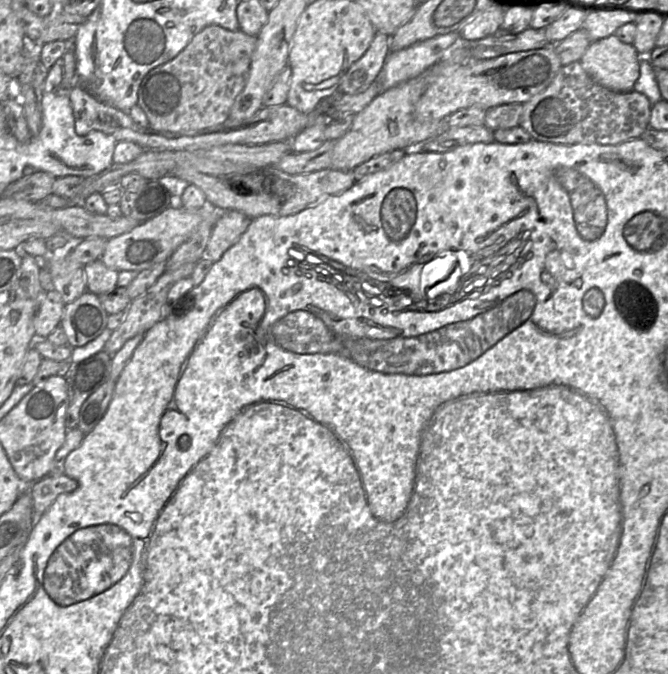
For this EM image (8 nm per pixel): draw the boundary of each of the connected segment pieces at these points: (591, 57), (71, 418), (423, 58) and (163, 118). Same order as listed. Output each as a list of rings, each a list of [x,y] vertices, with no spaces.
[[[615,35],[591,42],[580,64],[600,86],[629,92],[639,78],[640,56],[632,44],[621,42]]]
[[[102,350],[81,362],[73,363],[65,375],[68,384],[68,430],[78,427],[80,409],[85,400],[110,379],[112,356]]]
[[[448,33],[417,42],[412,46],[390,51],[376,81],[380,91],[417,77],[442,60],[459,39],[459,33]]]
[[[219,25],[203,28],[176,57],[153,68],[143,78],[137,105],[145,112],[149,127],[160,132],[178,133],[202,130],[223,123],[229,116],[235,98],[245,86],[256,43],[256,36],[247,35],[240,29],[230,31]]]

